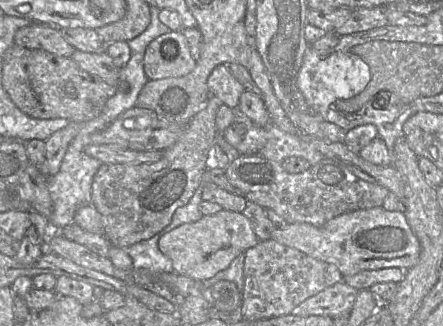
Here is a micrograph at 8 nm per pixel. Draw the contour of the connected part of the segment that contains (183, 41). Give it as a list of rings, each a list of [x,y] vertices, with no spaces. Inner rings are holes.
[[[181,30],[169,31],[151,41],[143,62],[148,80],[182,77],[196,66],[189,43]]]

